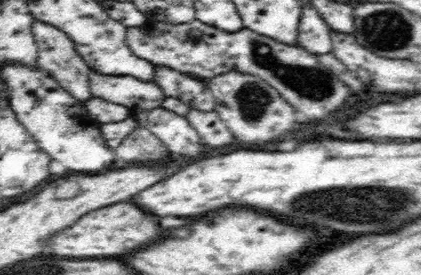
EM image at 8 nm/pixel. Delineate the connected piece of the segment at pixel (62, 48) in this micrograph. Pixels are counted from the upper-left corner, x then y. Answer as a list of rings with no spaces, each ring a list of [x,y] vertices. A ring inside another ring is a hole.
[[[34,18],[32,23],[32,34],[37,44],[39,53],[37,56],[37,65],[44,70],[50,72],[54,76],[54,80],[74,96],[78,101],[86,101],[92,99],[92,92],[88,87],[88,75],[90,75],[90,67],[84,63],[84,59],[76,53],[76,46],[73,41],[61,29],[56,29],[54,25],[48,25]],[[76,55],[78,55],[78,67],[76,67]]]

